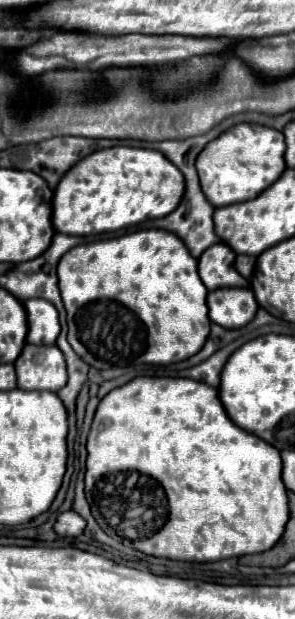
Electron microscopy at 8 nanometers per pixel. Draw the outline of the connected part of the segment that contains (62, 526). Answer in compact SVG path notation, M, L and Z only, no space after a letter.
M68 510L68 512L62 512L62 514L56 518L54 530L56 530L56 534L60 534L60 536L78 536L78 534L82 534L84 526L86 526L84 518L80 518L74 510Z

